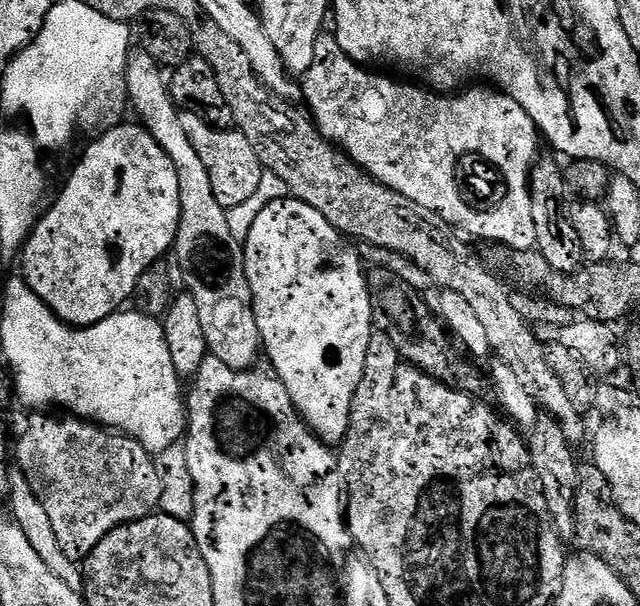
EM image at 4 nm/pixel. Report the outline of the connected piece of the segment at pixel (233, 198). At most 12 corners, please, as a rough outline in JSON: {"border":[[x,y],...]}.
{"border":[[181,113],[183,131],[225,210],[261,182],[255,147],[239,131]]}

